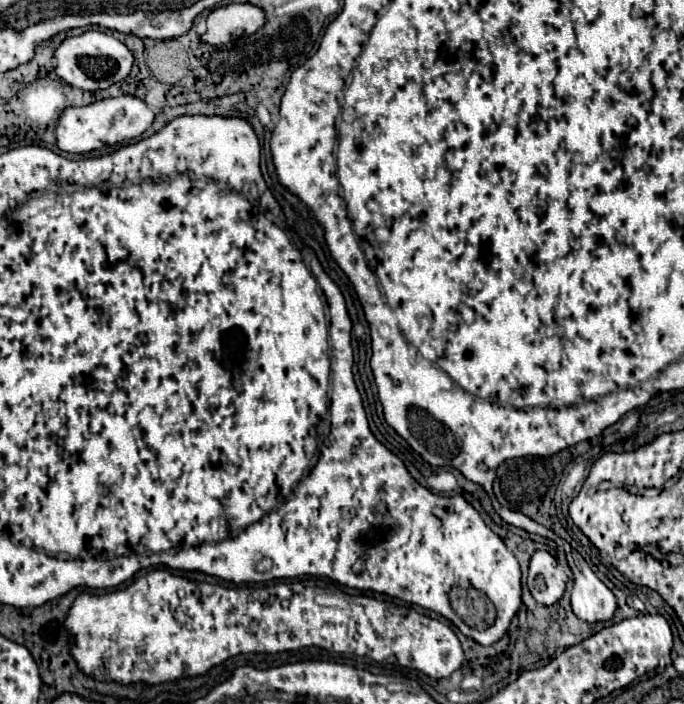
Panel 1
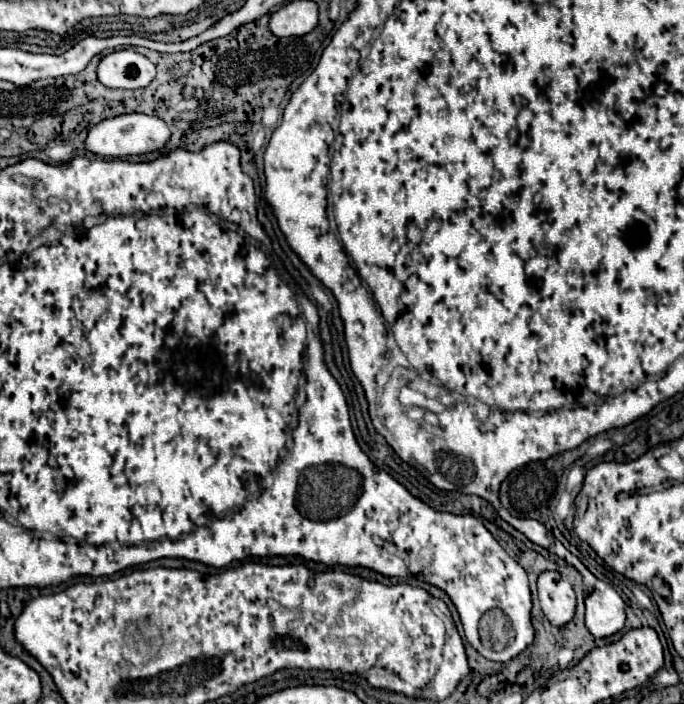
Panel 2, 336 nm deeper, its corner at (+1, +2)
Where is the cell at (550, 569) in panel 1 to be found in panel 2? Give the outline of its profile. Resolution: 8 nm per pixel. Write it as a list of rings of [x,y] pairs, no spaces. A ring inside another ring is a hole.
[[[541,572],[537,578],[541,610],[553,626],[565,626],[575,614],[573,586],[559,572]]]

